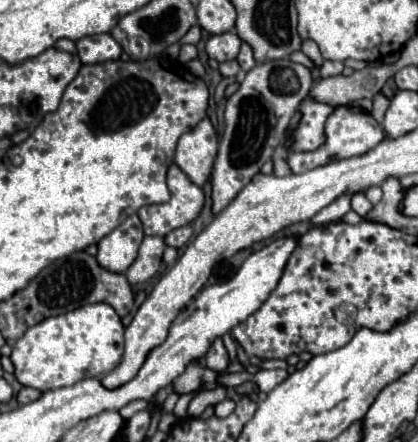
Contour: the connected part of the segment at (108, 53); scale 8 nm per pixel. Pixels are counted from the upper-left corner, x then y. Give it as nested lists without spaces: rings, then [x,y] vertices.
[[[110,33],[90,35],[80,41],[76,41],[78,57],[84,65],[94,65],[98,61],[116,61],[122,53],[122,47],[114,41]]]

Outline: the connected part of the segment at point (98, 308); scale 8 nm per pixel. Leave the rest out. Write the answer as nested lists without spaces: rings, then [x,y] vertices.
[[[94,303],[94,305],[82,305],[70,313],[48,317],[40,321],[38,325],[30,327],[24,337],[20,337],[14,347],[12,347],[12,363],[16,367],[14,377],[24,385],[24,387],[34,387],[40,391],[50,391],[58,387],[68,387],[74,385],[86,377],[102,377],[110,373],[118,361],[122,359],[124,353],[124,325],[118,317],[118,313],[106,305],[106,303]]]

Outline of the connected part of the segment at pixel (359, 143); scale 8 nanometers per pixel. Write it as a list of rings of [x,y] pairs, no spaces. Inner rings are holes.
[[[336,107],[332,111],[332,115],[328,117],[328,121],[326,121],[324,143],[316,151],[292,151],[286,161],[292,169],[292,173],[302,173],[302,171],[310,171],[312,167],[328,165],[328,163],[334,163],[334,161],[340,161],[340,159],[346,159],[346,157],[364,155],[370,149],[374,149],[382,139],[384,139],[384,131],[374,121],[374,117],[370,113],[350,111],[348,107]]]

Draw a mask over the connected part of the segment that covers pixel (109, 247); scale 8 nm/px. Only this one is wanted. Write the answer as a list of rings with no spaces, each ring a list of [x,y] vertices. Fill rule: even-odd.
[[[130,215],[122,225],[118,225],[110,235],[98,241],[98,265],[114,273],[124,273],[138,255],[138,247],[144,239],[142,223],[138,215]]]

